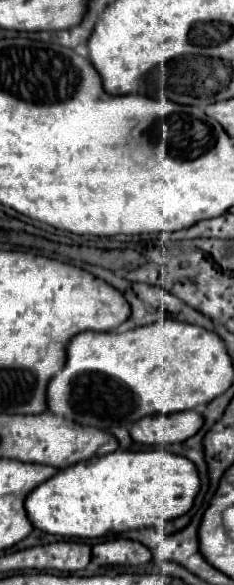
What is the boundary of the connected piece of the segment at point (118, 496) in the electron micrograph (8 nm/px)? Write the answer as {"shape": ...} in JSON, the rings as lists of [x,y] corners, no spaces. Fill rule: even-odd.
{"shape":[[[165,449],[115,451],[71,465],[43,481],[27,495],[25,511],[31,525],[39,531],[61,537],[99,539],[129,529],[163,527],[165,521],[191,509],[197,491],[197,469],[181,455]]]}

